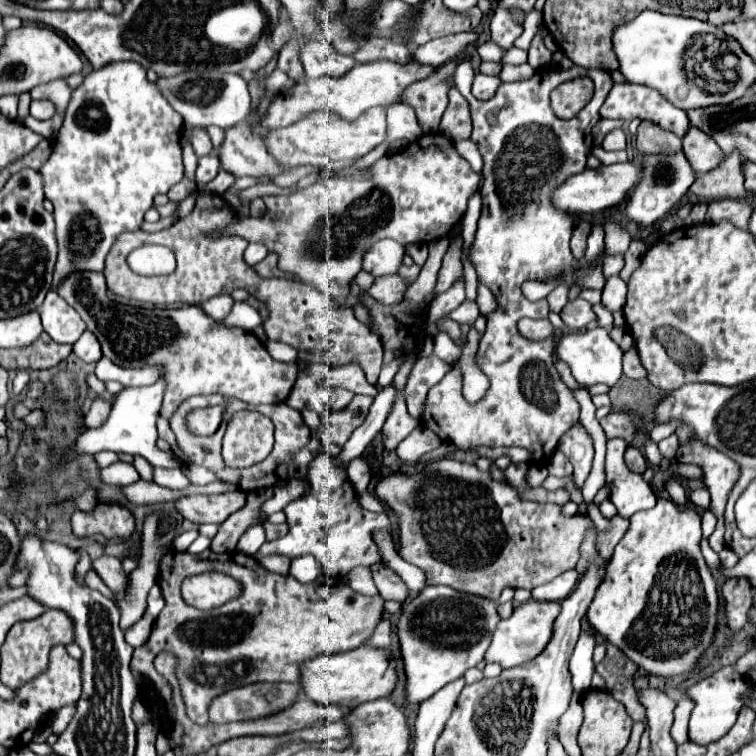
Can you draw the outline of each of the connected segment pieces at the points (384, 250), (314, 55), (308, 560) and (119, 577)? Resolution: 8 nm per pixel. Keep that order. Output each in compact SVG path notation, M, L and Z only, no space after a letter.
M380 239L376 241L362 259L362 269L370 271L372 275L388 275L396 273L400 267L400 259L404 255L404 247L392 239Z
M306 37L306 41L304 41L300 59L304 63L306 77L310 77L310 79L324 77L324 75L340 77L340 75L346 75L348 71L352 71L352 67L356 65L354 57L340 55L334 49L334 45L326 43L326 41L310 39L310 37Z
M298 557L292 561L290 565L290 575L302 583L314 581L320 575L320 567L318 561L314 557Z
M102 555L102 557L94 559L92 569L112 589L112 593L124 593L126 591L126 587L128 587L128 573L122 569L122 561L120 559Z

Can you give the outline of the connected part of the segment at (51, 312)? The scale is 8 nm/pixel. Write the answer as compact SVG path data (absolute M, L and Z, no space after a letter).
M50 291L46 295L44 303L38 307L38 313L42 317L44 331L56 343L74 345L80 339L80 335L84 333L84 329L86 329L80 315L54 291Z

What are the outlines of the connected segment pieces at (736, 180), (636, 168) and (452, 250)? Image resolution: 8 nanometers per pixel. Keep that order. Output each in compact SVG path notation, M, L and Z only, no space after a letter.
M732 151L724 157L724 163L720 167L696 175L696 183L692 183L690 191L698 195L700 199L740 199L740 197L752 197L752 193L746 193L744 179L740 173L738 163L738 151Z
M618 163L618 165L600 165L598 169L586 169L574 177L570 177L564 185L560 185L554 195L552 201L556 207L570 211L574 215L582 215L582 213L596 213L596 211L604 211L608 207L616 207L620 205L628 195L632 195L632 187L636 187L636 183L640 181L640 165L634 163Z
M458 239L456 243L452 243L448 247L448 253L444 255L444 261L442 261L442 269L440 269L440 275L438 275L438 281L436 281L436 295L438 293L444 293L446 289L452 287L452 283L462 275L462 261L460 261L460 253L462 253L462 239Z

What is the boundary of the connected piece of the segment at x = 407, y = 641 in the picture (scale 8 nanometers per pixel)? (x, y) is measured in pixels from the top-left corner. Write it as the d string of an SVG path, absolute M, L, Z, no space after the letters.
M428 587L422 593L418 593L416 599L408 599L402 607L402 613L398 617L398 635L400 635L400 647L402 647L402 659L406 669L406 695L412 703L422 703L430 695L434 695L438 689L442 689L446 683L462 677L466 669L476 667L484 659L484 651L488 649L488 643L492 641L492 631L496 631L500 623L498 605L494 601L488 601L478 595L460 593L452 587Z

